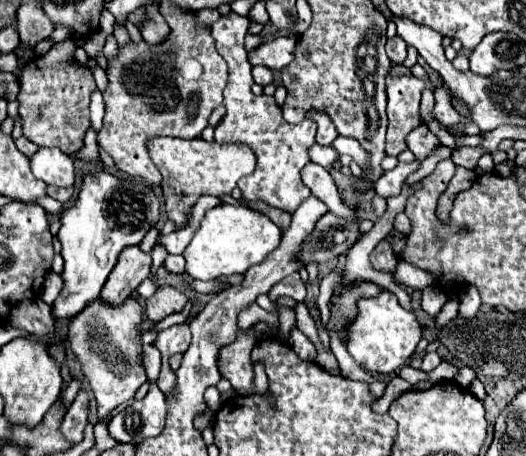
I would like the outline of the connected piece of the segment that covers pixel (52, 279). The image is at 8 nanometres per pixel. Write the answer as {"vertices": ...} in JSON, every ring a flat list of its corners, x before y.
{"vertices":[[49,273,47,279,45,279,45,283,43,283,41,299,43,299,45,303,53,305,53,301,55,301,57,295,61,293,61,289,63,289,63,279,61,279,59,275,55,275,55,273]]}

